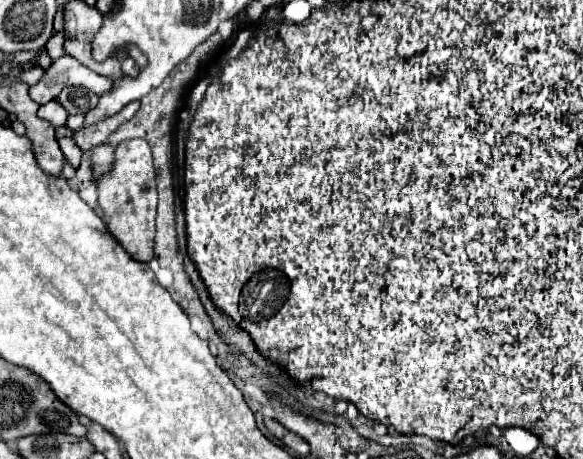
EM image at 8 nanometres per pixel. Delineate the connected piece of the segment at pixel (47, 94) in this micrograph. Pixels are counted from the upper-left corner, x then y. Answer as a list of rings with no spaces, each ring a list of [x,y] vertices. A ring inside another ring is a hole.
[[[64,54],[56,60],[52,60],[52,66],[48,70],[44,70],[44,76],[40,78],[40,82],[36,82],[34,86],[28,88],[28,96],[36,104],[46,104],[46,102],[54,100],[64,86],[84,86],[84,88],[96,92],[98,96],[102,96],[104,92],[108,92],[112,88],[112,80],[92,72],[90,68],[82,66],[72,56]]]

